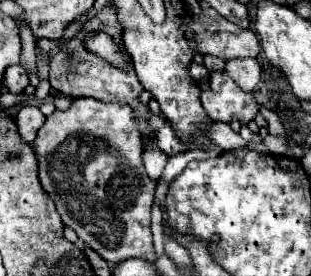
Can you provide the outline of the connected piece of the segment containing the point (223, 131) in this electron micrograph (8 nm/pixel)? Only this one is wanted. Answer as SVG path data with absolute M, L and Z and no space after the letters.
M212 122L208 125L208 134L213 143L218 145L223 151L229 151L245 147L246 141L235 133L231 126L223 122Z

